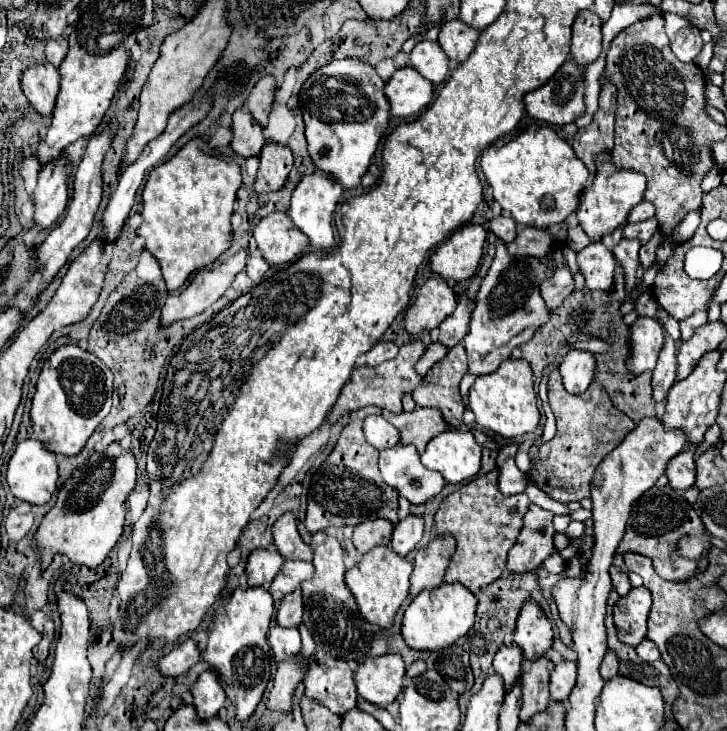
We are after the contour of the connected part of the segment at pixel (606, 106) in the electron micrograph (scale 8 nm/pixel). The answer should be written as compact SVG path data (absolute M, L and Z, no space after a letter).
M605 83L599 95L599 109L593 117L593 123L585 129L579 129L579 133L573 139L575 155L585 163L585 167L591 173L597 171L595 155L613 151L615 103L617 103L617 89L611 83Z

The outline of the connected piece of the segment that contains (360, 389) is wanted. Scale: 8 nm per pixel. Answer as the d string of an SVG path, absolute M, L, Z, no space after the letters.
M417 339L417 341L403 345L395 359L389 359L377 367L365 367L365 365L355 367L349 383L343 387L337 403L329 411L327 421L335 423L345 411L355 411L355 409L361 409L367 405L375 405L375 407L381 407L381 409L387 409L393 413L401 413L403 411L403 395L413 393L417 387L421 387L425 383L425 377L417 375L417 371L415 371L415 365L423 357L425 351L427 351L427 345L421 339Z

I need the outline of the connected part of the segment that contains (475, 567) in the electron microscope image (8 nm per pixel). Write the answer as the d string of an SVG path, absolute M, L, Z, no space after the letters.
M495 467L487 475L467 481L459 491L447 495L435 513L437 537L449 533L455 539L455 553L449 559L445 583L461 583L471 593L477 593L483 585L493 583L503 575L507 563L507 551L515 545L515 539L523 527L523 515L527 513L527 493L505 497L499 487L499 469Z

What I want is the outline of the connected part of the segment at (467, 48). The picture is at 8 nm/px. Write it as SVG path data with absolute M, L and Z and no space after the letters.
M459 17L453 21L447 21L439 33L439 43L443 47L443 51L449 55L451 61L463 63L471 51L477 45L481 31L473 29L471 25L463 23Z

